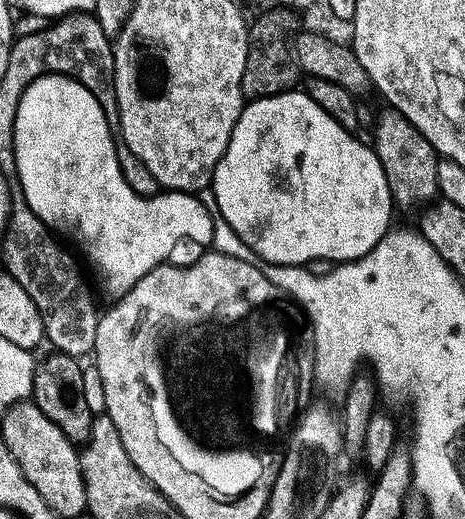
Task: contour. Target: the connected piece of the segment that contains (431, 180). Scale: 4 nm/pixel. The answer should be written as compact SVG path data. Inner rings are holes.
M385 110L385 113L378 118L375 151L385 171L394 205L398 209L421 207L424 209L438 199L439 157L437 151L433 149L431 142L427 142L427 138L423 138L423 134L419 134L411 126L411 122L407 122L407 118L403 118L403 114Z

